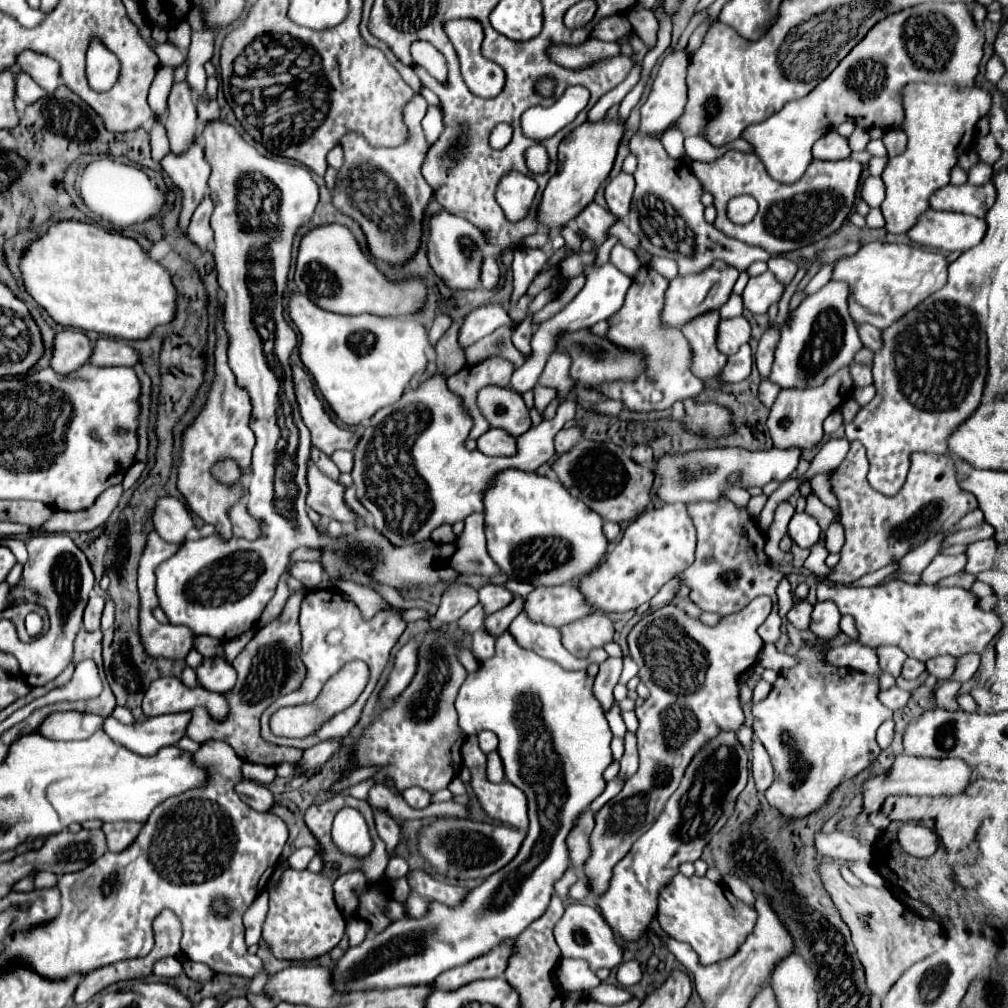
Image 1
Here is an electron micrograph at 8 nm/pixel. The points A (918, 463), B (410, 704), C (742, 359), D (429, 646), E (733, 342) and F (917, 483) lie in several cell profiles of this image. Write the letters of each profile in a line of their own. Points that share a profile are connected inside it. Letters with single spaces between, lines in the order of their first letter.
A F
B D
C
E

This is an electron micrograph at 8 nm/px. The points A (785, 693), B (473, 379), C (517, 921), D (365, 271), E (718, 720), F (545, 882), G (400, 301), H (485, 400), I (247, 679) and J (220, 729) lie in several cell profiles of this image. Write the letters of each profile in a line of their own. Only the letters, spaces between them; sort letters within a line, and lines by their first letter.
A
B
C F
D G
E
H
I J

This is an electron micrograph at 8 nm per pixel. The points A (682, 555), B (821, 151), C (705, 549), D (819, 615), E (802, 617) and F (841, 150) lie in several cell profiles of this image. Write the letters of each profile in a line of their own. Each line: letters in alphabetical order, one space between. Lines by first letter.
A
B F
C
D
E

